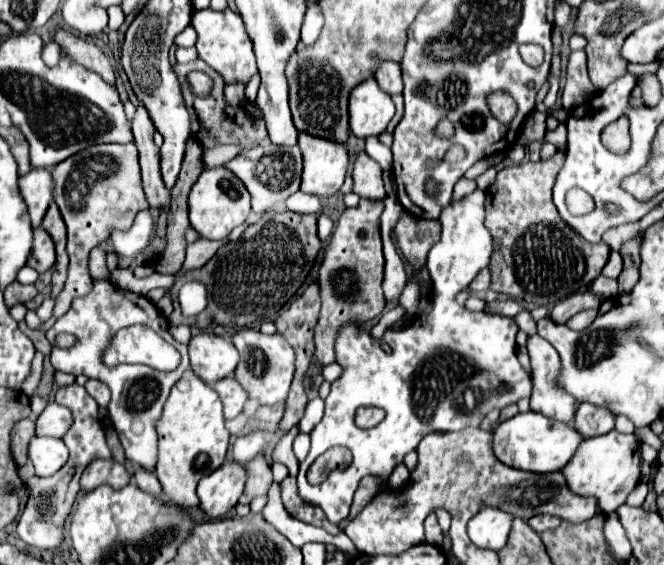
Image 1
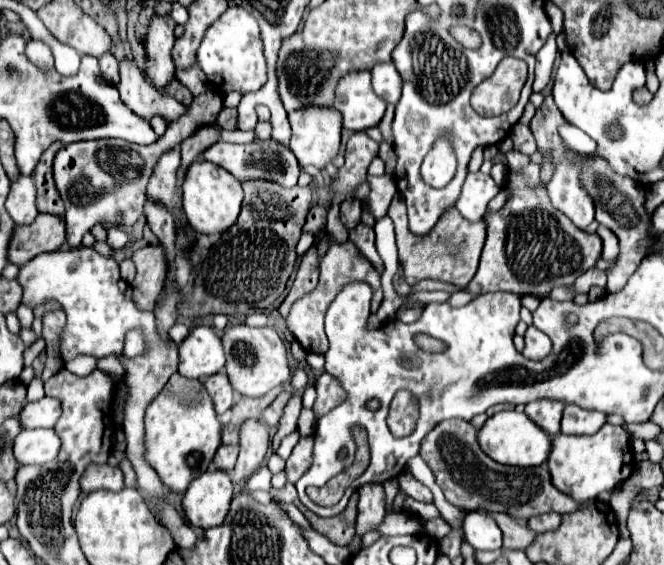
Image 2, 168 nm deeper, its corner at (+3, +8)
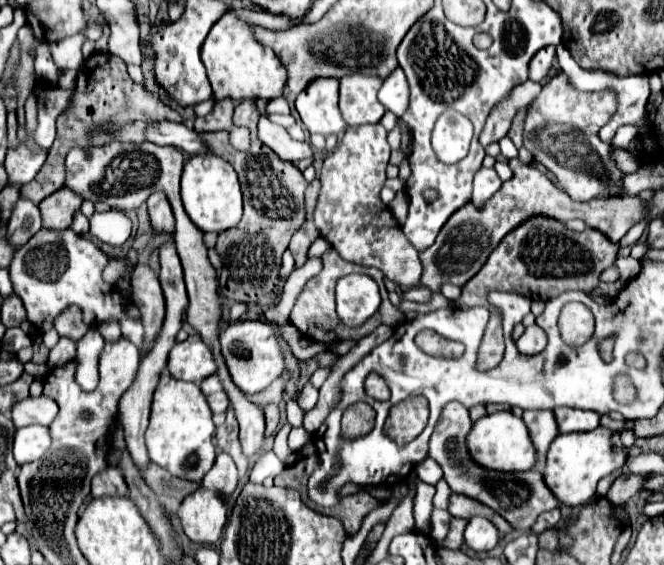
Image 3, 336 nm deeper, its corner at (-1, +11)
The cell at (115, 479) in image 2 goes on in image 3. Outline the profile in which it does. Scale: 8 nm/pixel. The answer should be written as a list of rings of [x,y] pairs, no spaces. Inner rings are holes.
[[[107,467],[101,473],[97,473],[91,481],[91,495],[103,497],[103,495],[127,495],[127,483],[119,467]]]

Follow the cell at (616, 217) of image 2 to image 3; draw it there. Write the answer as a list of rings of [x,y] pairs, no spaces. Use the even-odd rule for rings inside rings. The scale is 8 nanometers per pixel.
[[[563,73],[547,81],[529,107],[523,143],[533,157],[557,177],[561,189],[575,201],[625,197],[621,187],[625,173],[615,165],[611,145],[603,143],[597,135],[611,113],[615,113],[615,97],[607,97],[607,93],[575,93],[575,89],[567,85]]]

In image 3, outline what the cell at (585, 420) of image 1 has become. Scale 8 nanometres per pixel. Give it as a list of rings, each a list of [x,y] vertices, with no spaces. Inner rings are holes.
[[[559,407],[559,409],[555,409],[555,419],[557,419],[557,425],[559,425],[559,433],[573,433],[573,431],[597,429],[601,415],[595,413],[595,411]]]

